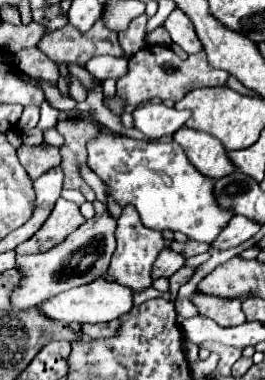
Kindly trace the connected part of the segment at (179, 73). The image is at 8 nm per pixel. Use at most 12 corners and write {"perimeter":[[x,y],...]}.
{"perimeter":[[146,45],[128,61],[118,95],[180,101],[198,87],[224,85],[228,73],[206,53],[180,59]]}

